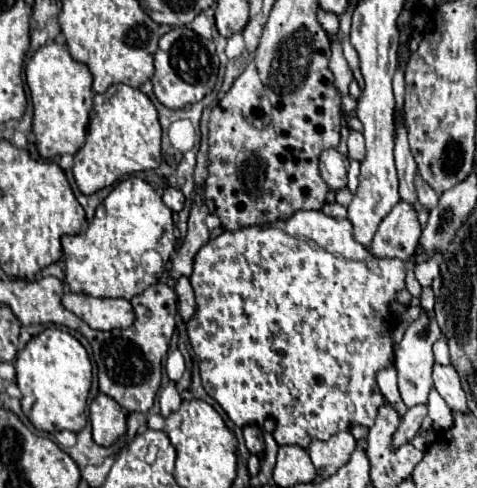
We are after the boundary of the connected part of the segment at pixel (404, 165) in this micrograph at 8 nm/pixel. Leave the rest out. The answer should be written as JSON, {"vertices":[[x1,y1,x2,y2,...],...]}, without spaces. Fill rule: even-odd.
{"vertices":[[405,114,395,116,395,166,399,174,399,192,401,198,407,202,417,204,417,194,413,190,413,174,417,170,417,162,411,154,409,148,409,138,407,138,407,124,405,124]]}

